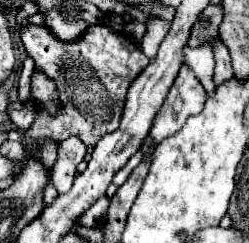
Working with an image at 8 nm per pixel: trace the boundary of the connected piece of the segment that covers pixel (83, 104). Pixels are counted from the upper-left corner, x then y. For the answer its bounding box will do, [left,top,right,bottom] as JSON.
[20,24,150,146]

